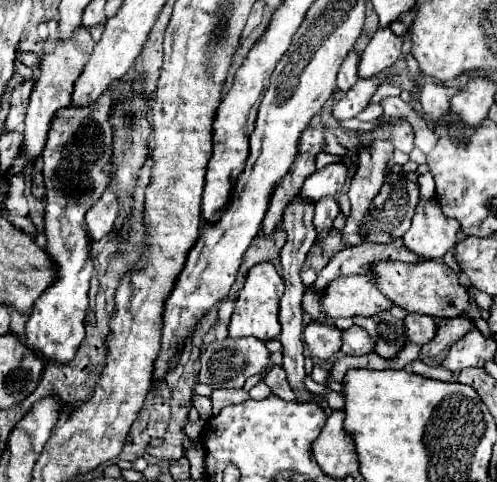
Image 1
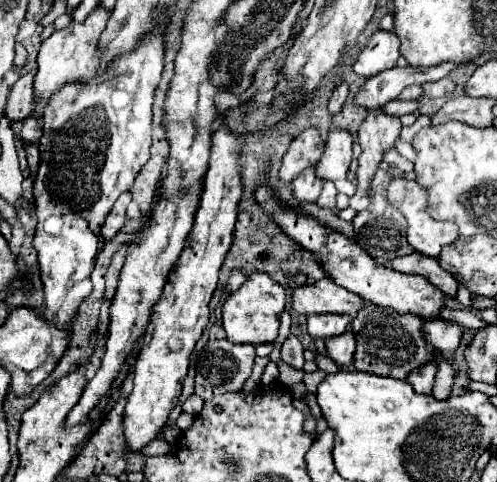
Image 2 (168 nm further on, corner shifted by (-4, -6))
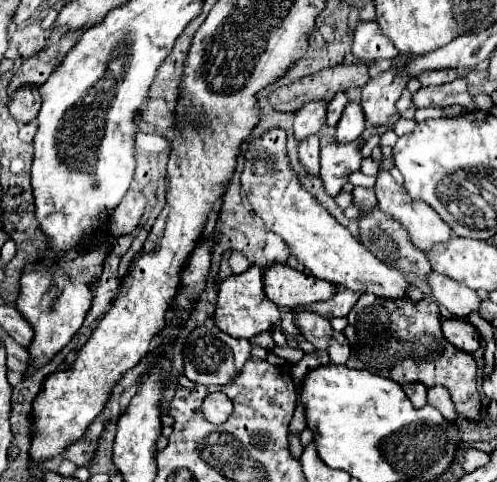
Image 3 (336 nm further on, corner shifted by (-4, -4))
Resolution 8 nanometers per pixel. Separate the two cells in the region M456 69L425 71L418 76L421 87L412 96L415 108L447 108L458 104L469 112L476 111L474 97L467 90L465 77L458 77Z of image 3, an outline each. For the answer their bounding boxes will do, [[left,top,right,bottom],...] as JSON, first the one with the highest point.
[[418,68,458,87],[412,77,476,112]]

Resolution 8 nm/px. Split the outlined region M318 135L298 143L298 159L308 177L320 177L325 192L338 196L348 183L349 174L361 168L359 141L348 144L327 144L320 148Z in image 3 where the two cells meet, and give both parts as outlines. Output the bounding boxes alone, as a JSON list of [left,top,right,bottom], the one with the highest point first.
[[298,135,321,177],[320,141,361,196]]

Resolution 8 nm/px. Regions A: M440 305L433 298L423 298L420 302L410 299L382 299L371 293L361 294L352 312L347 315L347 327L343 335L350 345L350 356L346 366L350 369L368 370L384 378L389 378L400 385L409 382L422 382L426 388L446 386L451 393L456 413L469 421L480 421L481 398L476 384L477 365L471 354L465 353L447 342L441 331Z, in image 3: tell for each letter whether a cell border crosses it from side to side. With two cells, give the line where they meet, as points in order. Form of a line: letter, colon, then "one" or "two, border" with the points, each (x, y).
A: one

